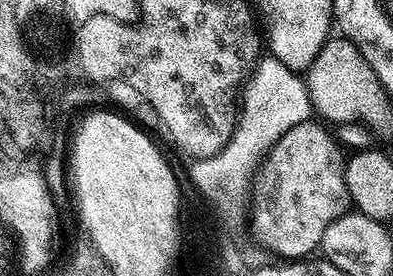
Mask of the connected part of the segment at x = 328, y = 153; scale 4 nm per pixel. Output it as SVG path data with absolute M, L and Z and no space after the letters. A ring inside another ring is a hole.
M303 119L289 131L281 135L277 144L271 146L270 152L265 157L262 166L263 182L258 182L253 196L250 198L249 225L251 221L251 233L255 241L263 249L276 253L279 259L303 259L320 248L323 244L325 227L333 223L333 219L348 212L351 205L351 197L347 194L343 179L343 166L345 153L340 142L334 136L331 137L322 129L318 120Z

